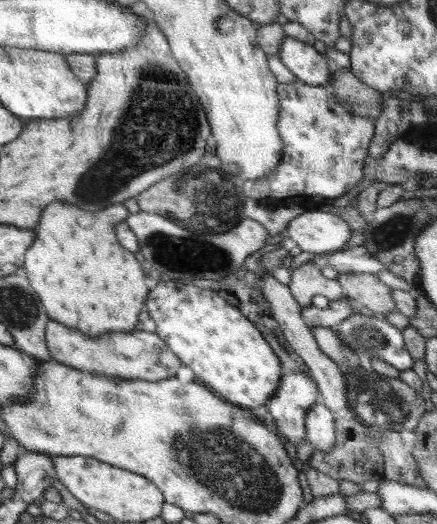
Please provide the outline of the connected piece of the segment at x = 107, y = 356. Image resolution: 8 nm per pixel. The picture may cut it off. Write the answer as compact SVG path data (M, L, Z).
M49 320L46 325L45 341L52 360L67 364L78 371L93 372L111 378L159 382L176 377L178 369L183 365L159 336L144 330L130 333L112 332L101 337L89 337L73 327Z

